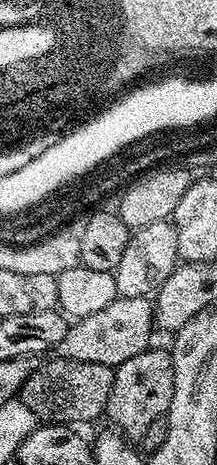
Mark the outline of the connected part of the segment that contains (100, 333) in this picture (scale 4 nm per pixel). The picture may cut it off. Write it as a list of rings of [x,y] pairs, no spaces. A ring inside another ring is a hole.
[[[118,295],[101,311],[76,318],[55,347],[60,356],[83,363],[103,363],[118,366],[127,363],[131,355],[139,355],[150,348],[155,334],[155,305],[149,297],[123,297]]]

